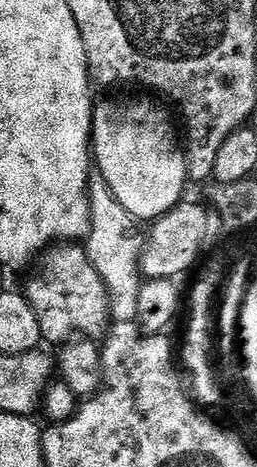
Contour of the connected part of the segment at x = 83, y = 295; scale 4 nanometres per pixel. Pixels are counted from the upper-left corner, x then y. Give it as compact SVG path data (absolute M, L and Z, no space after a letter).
M64 244L51 249L44 257L38 272L24 287L24 293L32 304L40 326L43 341L60 346L66 340L66 322L74 322L71 333L79 334L90 330L89 339L98 340L98 330L107 333L102 322L110 322L112 300L108 287L96 270L96 265L78 244Z

